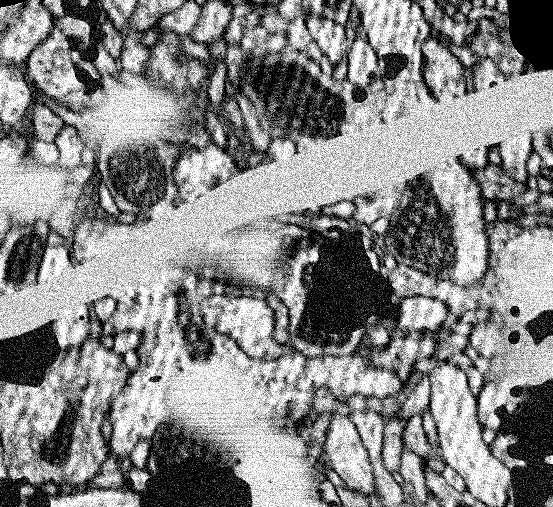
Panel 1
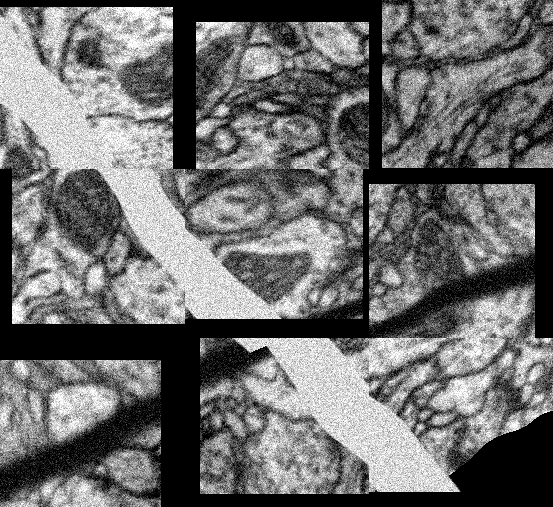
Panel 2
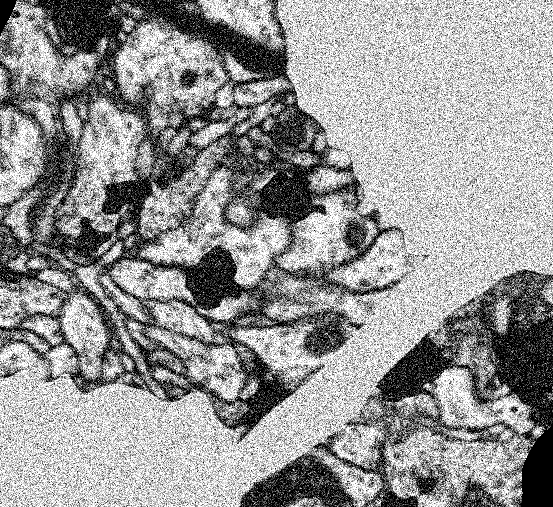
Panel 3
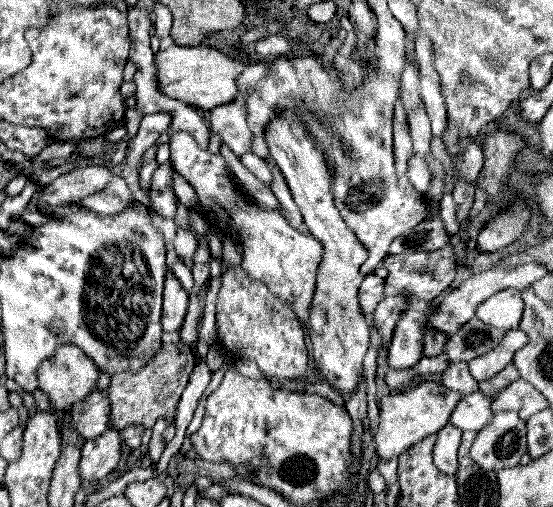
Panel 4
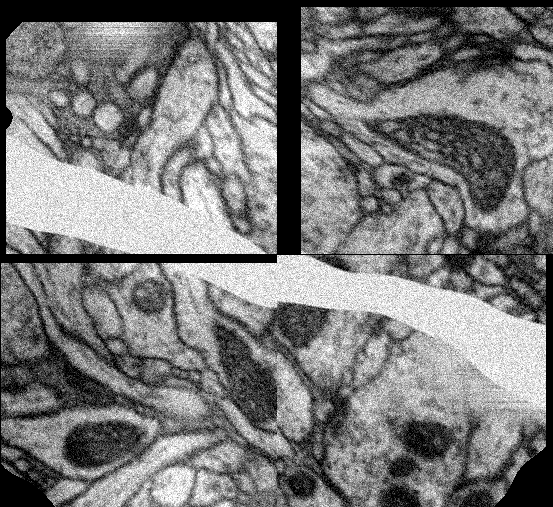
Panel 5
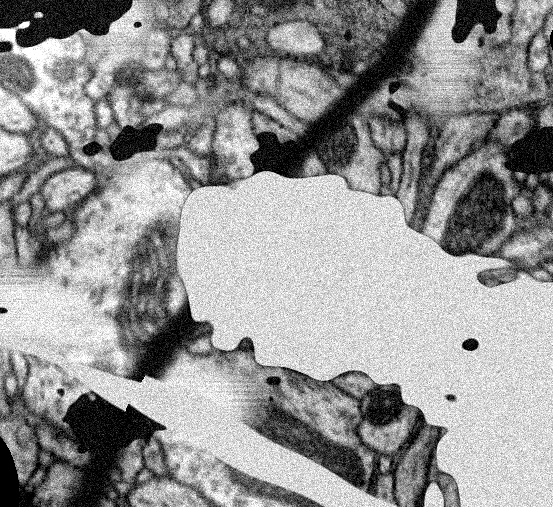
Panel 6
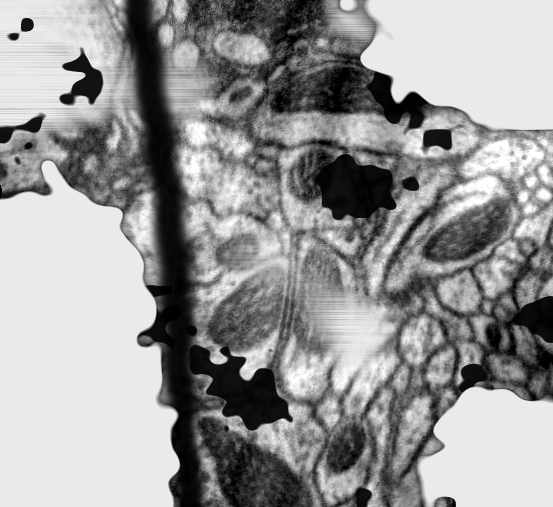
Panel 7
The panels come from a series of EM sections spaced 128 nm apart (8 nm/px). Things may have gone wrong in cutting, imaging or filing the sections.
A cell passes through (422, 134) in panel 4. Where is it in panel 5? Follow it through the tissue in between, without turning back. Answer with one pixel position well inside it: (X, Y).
(126, 364)

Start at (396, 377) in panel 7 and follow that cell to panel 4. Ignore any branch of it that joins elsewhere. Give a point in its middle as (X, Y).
(435, 338)

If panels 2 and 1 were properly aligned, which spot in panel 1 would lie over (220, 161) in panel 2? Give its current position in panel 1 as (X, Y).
(166, 339)

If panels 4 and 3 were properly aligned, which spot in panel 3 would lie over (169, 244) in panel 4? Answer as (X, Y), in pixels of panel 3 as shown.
(286, 97)

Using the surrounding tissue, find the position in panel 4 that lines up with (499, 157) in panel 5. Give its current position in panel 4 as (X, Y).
(100, 328)

